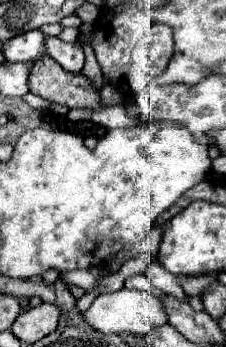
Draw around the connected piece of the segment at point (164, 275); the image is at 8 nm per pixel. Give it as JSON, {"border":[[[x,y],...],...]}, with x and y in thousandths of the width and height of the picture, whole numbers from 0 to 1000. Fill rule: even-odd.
{"border":[[[677,755],[677,761],[650,767],[650,795],[659,795],[659,807],[668,807],[668,818],[686,830],[704,830],[704,836],[721,836],[739,847],[765,847],[774,859],[801,859],[810,870],[836,870],[827,847],[792,824],[792,795],[739,784],[704,755]]]}

